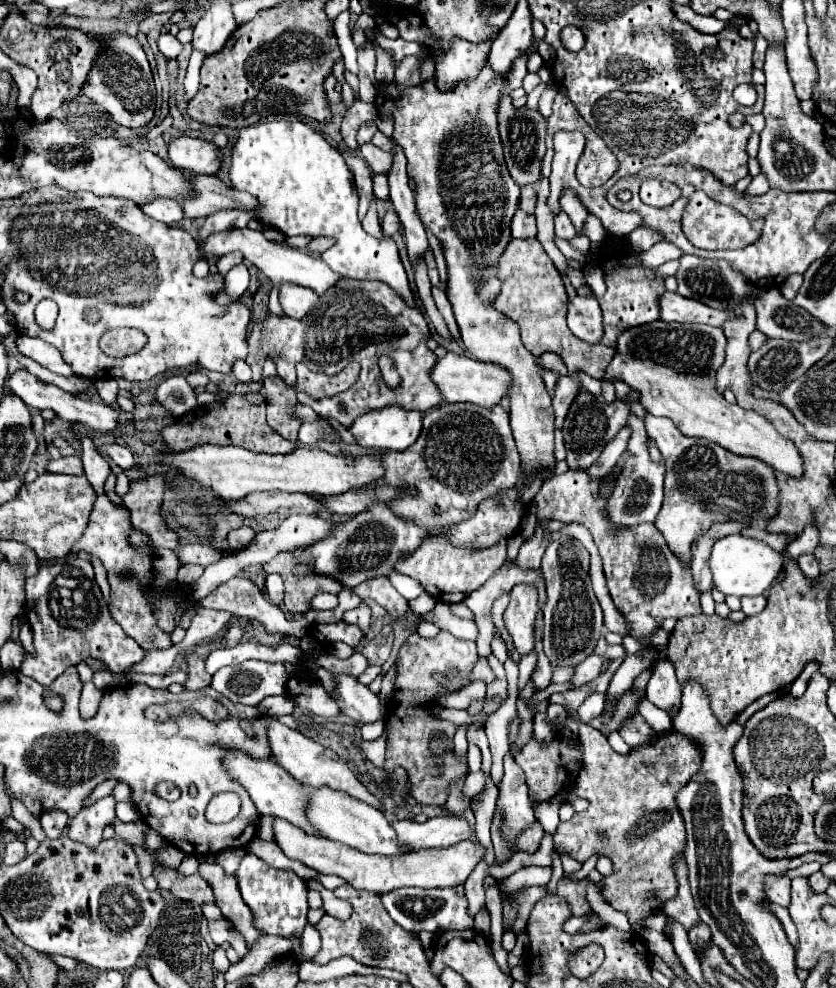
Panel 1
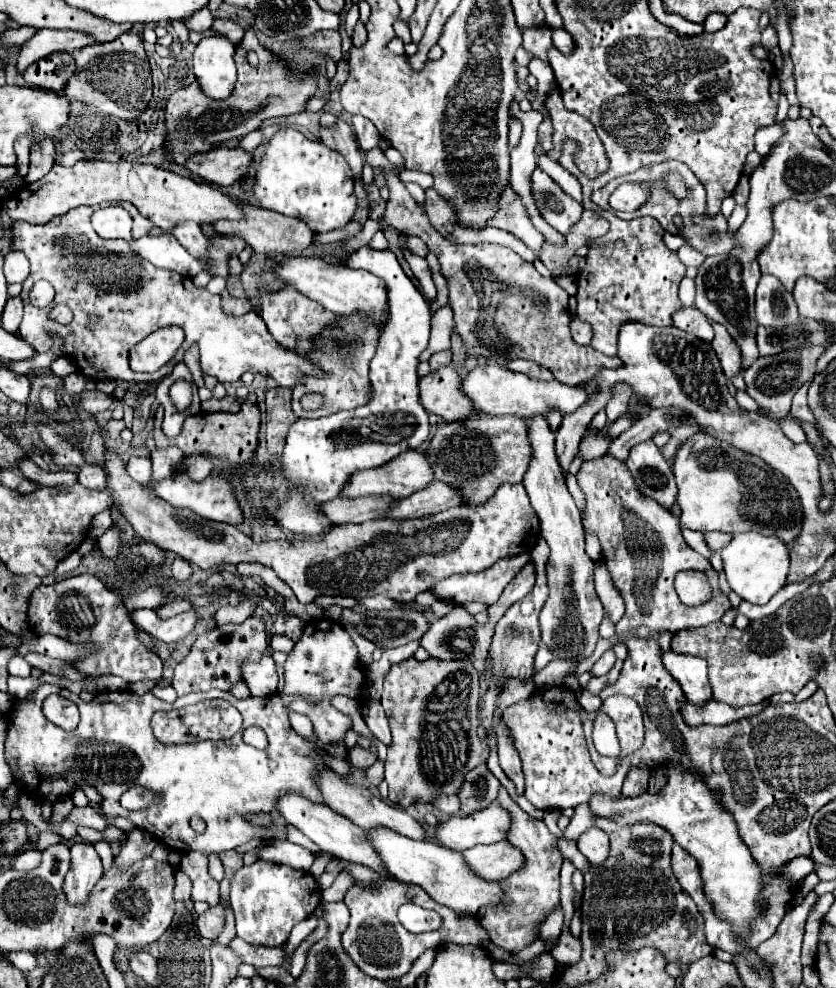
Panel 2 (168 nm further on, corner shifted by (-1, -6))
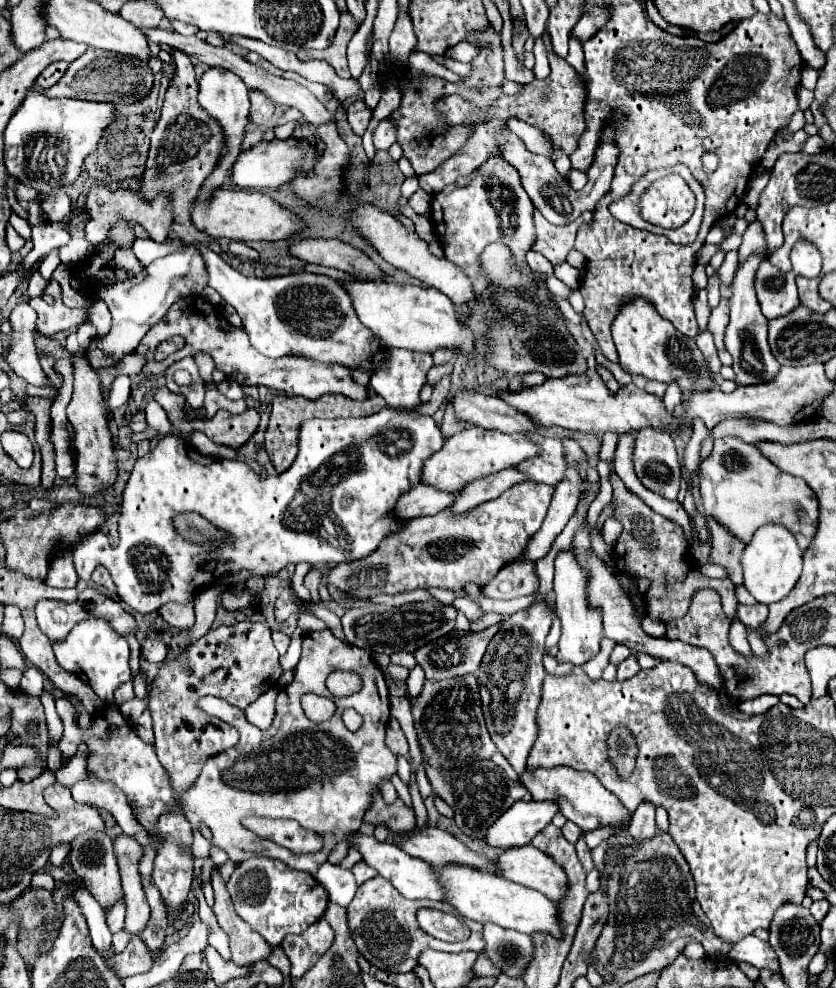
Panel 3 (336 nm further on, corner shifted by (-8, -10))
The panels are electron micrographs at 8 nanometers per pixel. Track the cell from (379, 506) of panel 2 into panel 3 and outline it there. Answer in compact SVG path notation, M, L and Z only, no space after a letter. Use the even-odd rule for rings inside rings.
M417 485L401 503L397 505L397 515L403 519L415 519L423 515L435 515L455 503L455 493L449 491L439 491L429 485Z

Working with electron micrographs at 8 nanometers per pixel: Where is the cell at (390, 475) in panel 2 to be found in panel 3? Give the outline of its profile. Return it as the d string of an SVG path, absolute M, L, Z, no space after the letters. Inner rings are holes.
M473 427L473 429L465 429L465 431L449 437L445 441L443 449L425 461L423 483L433 485L441 491L459 491L465 483L471 483L471 481L487 477L491 473L515 467L537 455L541 455L541 447L531 439L511 437L501 431Z

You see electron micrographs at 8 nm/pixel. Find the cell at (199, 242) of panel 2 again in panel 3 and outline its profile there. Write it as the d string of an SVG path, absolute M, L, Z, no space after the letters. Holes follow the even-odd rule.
M197 245L209 271L209 287L213 287L225 303L235 307L249 335L251 345L265 357L297 355L321 363L337 363L349 369L379 371L387 359L385 349L369 327L365 327L353 309L353 301L343 281L317 273L289 273L281 277L245 277L227 265L211 249Z

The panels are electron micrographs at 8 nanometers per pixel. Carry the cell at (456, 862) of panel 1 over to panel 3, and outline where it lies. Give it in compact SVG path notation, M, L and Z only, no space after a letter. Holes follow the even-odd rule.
M533 845L507 849L499 859L499 871L505 879L535 889L551 901L563 901L567 895L567 875L557 863Z

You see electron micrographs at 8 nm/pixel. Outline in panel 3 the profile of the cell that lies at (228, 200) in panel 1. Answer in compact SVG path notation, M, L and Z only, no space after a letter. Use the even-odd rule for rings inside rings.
M301 239L291 247L291 253L305 263L335 267L361 281L385 279L385 273L363 251L351 247L343 241Z

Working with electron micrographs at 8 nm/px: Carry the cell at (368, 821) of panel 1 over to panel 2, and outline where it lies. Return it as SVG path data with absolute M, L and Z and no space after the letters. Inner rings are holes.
M374 827L366 831L366 841L374 847L378 857L382 859L384 867L404 883L420 885L436 903L446 905L454 911L468 911L472 915L478 913L480 907L492 905L500 901L500 887L498 883L488 883L478 879L464 863L458 851L446 849L432 841L414 841L398 835L388 827Z

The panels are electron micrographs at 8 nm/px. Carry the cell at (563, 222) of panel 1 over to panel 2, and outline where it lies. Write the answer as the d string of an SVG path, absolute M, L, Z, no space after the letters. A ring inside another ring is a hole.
M536 169L532 173L532 187L542 217L556 231L568 235L568 231L580 221L580 215L584 211L582 205L574 203L568 195L564 195L562 189L542 169Z

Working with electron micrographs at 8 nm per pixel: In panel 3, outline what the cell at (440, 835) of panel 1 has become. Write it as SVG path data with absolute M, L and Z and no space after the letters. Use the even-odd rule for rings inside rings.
M517 801L487 831L485 843L491 847L521 847L543 831L557 815L555 801Z

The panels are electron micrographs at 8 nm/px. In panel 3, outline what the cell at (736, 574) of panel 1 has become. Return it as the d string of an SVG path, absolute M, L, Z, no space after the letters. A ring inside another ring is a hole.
M765 525L759 527L753 535L753 539L747 543L743 557L743 575L745 575L745 587L759 603L775 603L789 595L789 591L795 587L795 583L801 577L801 565L803 565L803 551L799 549L793 533L783 525Z

